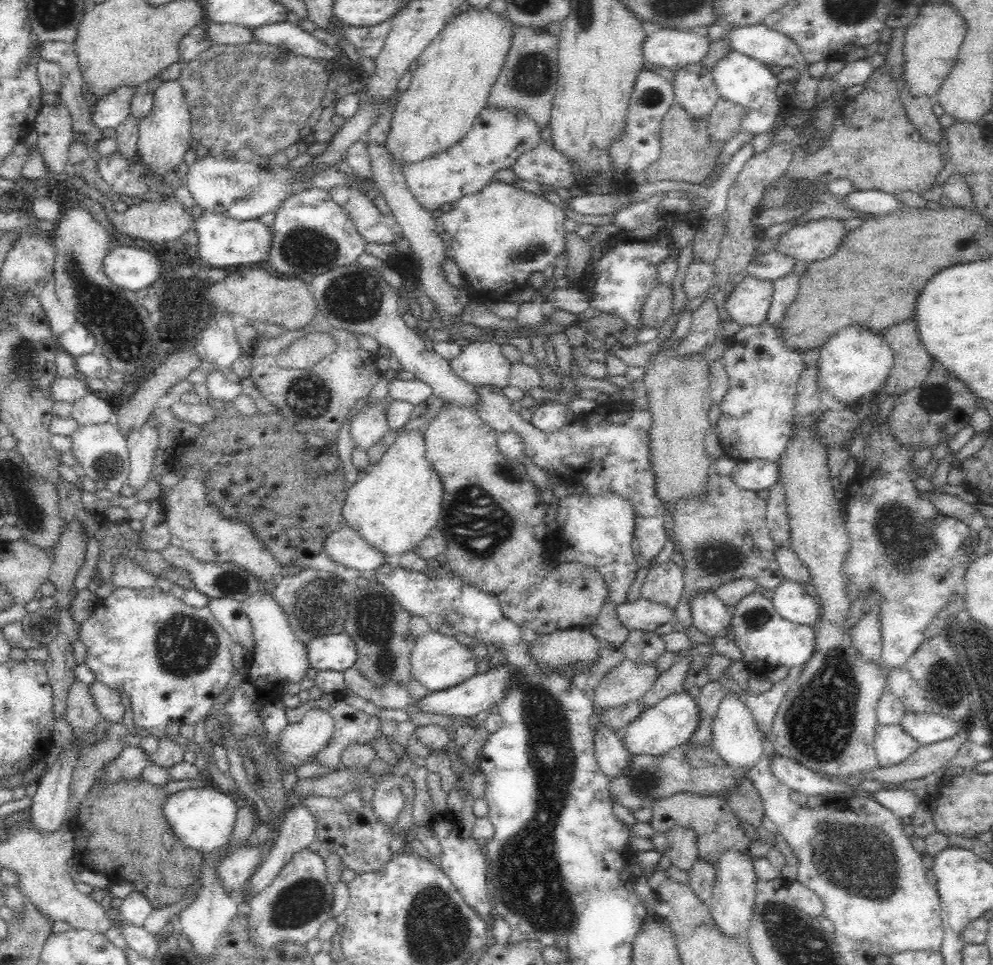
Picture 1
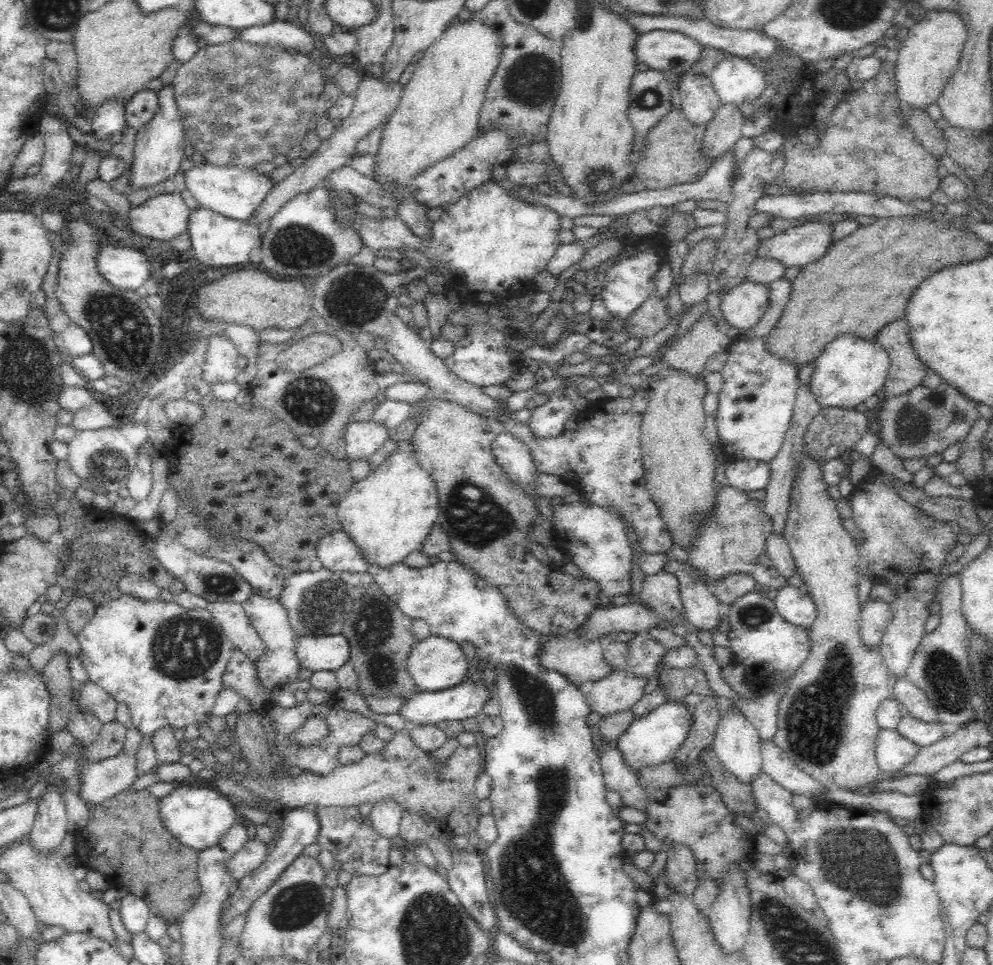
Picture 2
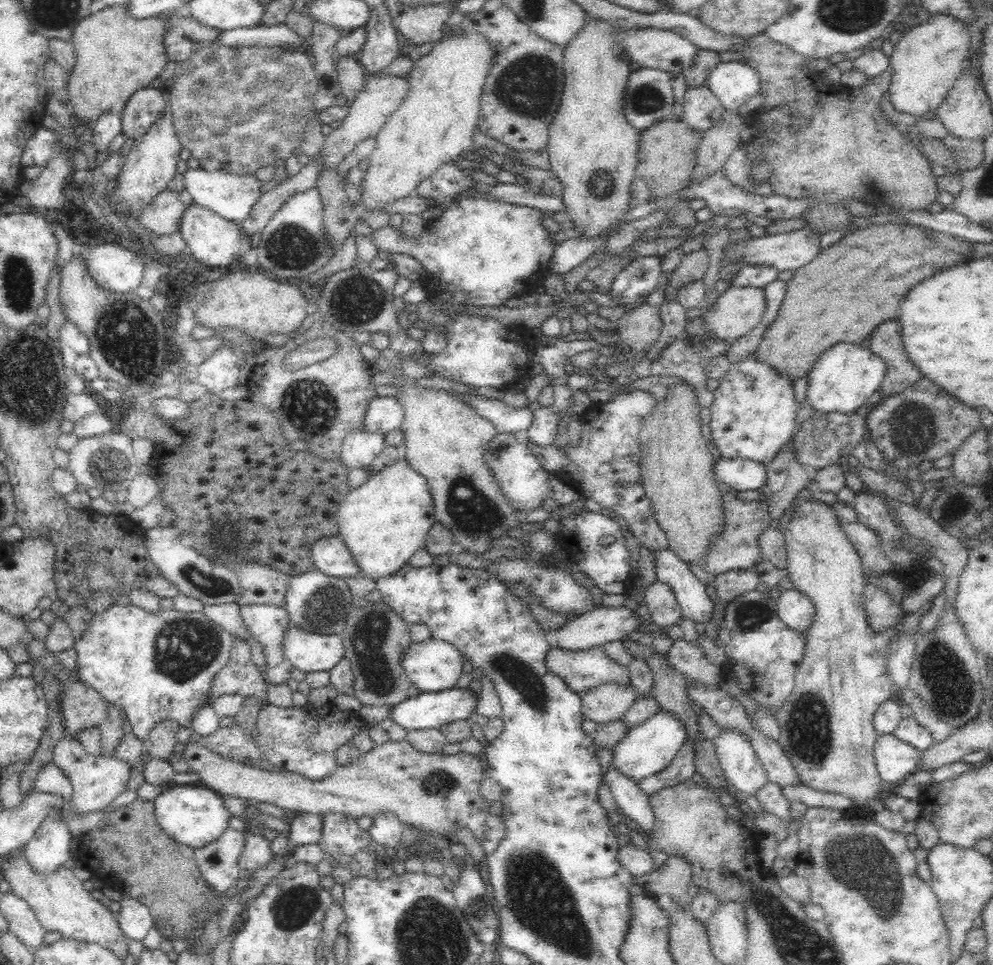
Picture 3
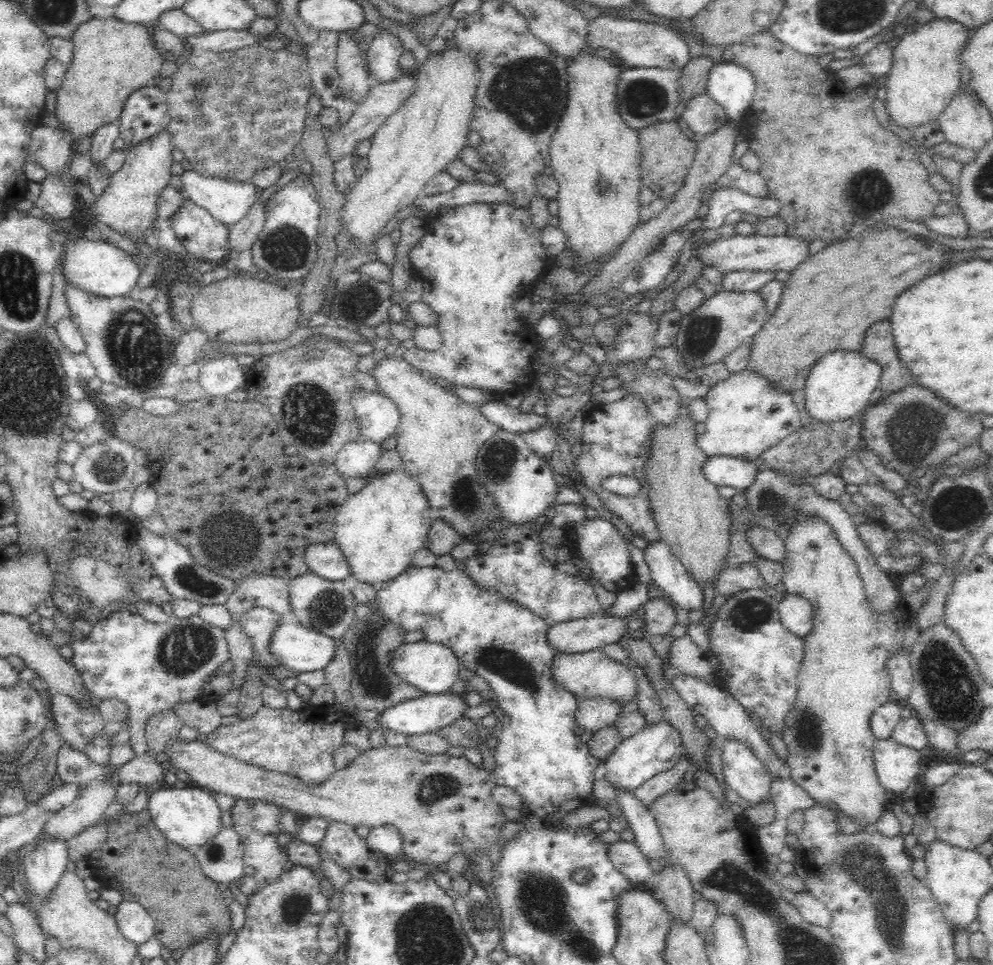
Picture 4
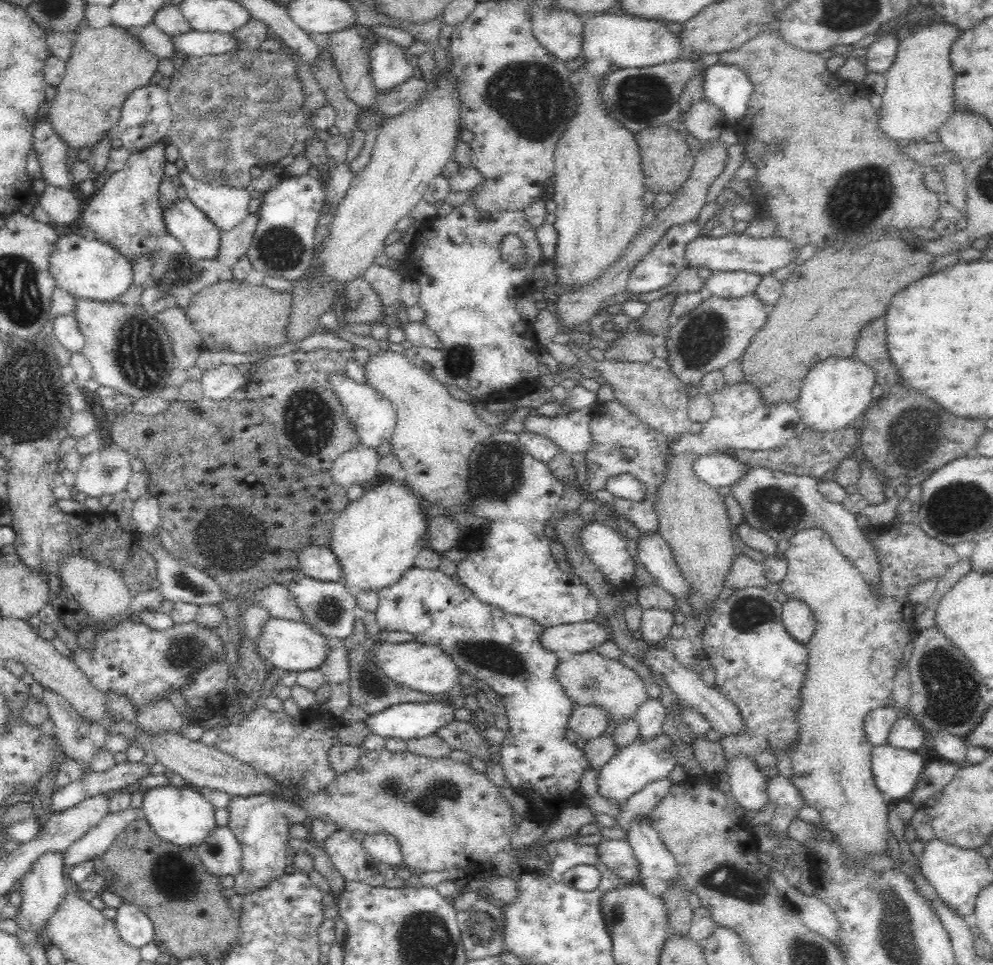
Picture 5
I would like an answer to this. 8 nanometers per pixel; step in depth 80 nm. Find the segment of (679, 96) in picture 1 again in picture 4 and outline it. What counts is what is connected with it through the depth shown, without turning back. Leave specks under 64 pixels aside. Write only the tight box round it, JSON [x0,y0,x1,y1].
[681,93,727,139]

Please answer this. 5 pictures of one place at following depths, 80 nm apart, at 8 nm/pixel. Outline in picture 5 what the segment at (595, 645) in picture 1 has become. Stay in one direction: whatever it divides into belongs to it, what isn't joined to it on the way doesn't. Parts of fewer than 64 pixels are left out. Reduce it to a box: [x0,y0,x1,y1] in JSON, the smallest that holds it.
[555,650,648,726]

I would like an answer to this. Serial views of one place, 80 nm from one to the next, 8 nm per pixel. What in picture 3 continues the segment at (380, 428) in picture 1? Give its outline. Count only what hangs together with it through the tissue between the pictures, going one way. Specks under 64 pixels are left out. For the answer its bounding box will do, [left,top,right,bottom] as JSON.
[338,429,385,471]

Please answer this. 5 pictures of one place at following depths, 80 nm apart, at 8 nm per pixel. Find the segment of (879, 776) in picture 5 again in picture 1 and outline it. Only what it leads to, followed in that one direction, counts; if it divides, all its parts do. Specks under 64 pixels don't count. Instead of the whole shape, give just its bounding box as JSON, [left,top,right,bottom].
[874,724,919,768]

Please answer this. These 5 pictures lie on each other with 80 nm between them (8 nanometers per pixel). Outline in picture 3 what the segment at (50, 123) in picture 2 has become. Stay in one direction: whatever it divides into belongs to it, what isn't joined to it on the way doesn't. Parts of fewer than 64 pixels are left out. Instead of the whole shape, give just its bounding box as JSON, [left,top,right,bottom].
[19,149,72,210]

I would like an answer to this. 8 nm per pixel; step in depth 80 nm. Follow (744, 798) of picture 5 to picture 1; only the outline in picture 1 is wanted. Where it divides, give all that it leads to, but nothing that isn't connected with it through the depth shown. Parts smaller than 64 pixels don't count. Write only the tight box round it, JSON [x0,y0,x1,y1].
[710,695,764,772]

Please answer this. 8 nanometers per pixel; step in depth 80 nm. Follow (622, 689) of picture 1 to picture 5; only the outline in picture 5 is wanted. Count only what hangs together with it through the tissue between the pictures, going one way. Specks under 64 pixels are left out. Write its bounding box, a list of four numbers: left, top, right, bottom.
[566,705,607,741]

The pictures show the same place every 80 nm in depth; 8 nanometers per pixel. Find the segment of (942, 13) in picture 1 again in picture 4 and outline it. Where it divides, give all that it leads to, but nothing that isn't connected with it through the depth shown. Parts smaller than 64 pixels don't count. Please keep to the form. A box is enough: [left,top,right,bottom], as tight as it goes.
[884,19,975,133]

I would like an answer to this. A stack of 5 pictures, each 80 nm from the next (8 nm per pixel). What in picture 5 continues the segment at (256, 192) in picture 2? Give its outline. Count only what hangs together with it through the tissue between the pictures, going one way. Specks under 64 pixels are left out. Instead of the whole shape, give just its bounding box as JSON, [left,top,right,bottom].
[178,170,255,232]

